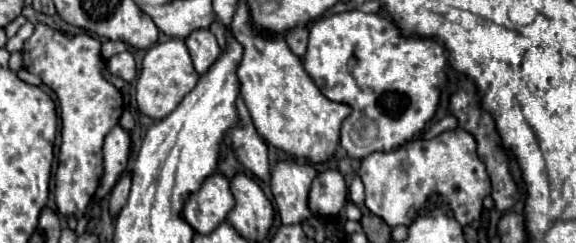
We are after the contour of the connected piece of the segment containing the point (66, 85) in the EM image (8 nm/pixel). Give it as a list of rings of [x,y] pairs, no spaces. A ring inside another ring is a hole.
[[[37,23],[33,35],[23,45],[23,67],[41,77],[51,87],[61,105],[61,151],[55,175],[55,203],[63,217],[81,219],[103,177],[101,147],[105,135],[119,123],[123,113],[123,95],[103,75],[101,41],[79,33],[69,37],[45,23]]]

